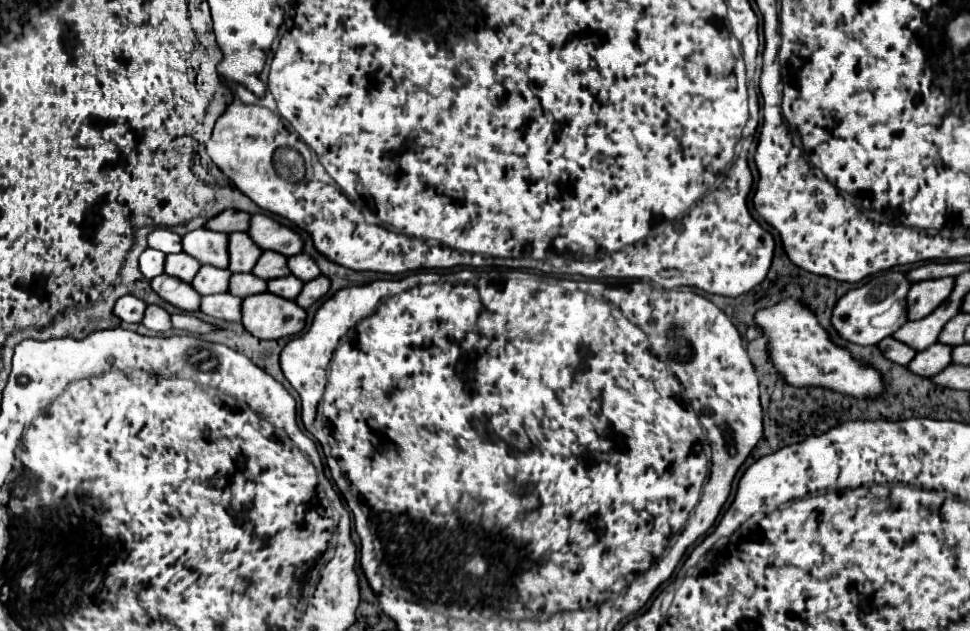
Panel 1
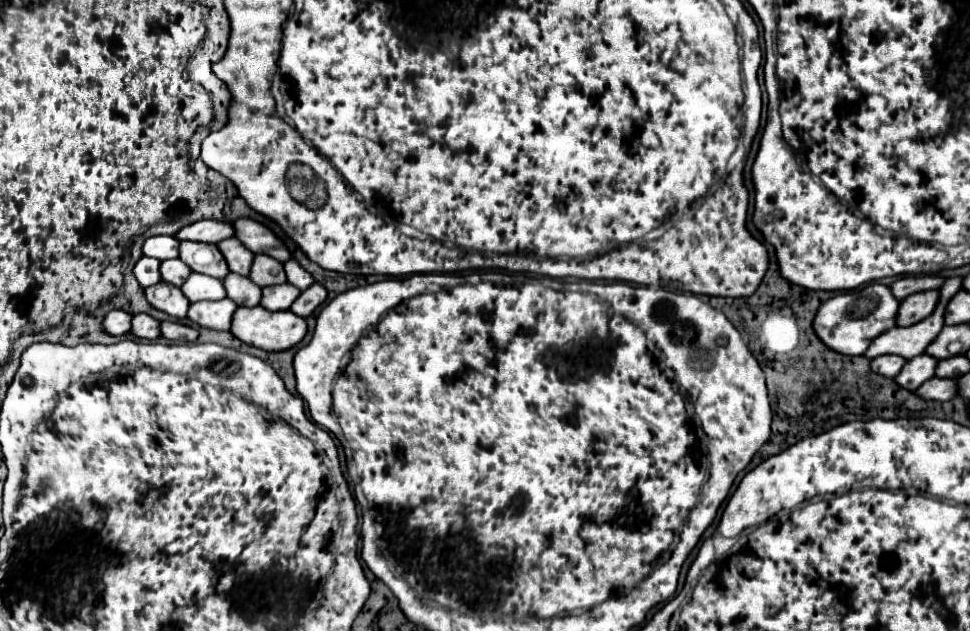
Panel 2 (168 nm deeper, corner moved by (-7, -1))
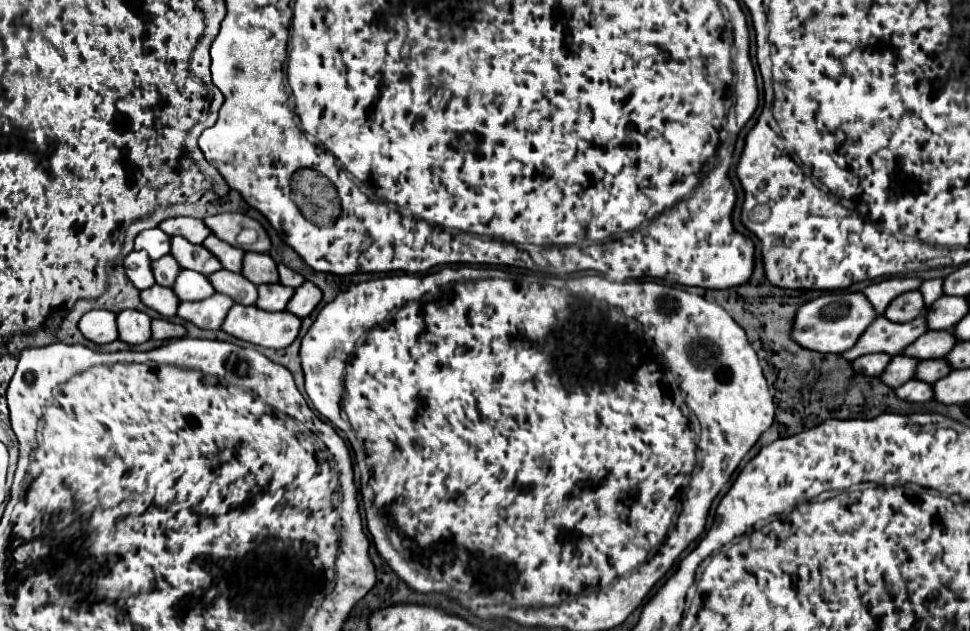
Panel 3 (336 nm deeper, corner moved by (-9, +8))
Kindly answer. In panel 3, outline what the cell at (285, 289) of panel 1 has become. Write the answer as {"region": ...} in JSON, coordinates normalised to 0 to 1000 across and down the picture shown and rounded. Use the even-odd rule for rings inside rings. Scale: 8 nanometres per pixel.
{"region":[[[288,447],[286,450],[271,450],[271,453],[267,453],[267,472],[265,472],[263,485],[277,491],[277,494],[294,491],[302,463],[304,463],[302,456],[296,456],[294,450],[288,450]]]}

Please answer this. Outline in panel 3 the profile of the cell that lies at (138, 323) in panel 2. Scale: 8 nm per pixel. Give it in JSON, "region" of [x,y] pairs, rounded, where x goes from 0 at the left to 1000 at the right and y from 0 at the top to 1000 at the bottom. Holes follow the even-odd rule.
{"region":[[[127,491],[121,501],[123,536],[131,545],[145,545],[156,536],[156,504],[143,491]]]}

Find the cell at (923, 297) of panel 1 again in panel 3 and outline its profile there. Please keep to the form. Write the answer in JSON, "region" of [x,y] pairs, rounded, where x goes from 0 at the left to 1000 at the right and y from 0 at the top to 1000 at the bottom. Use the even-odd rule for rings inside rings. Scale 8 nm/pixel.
{"region":[[[941,460],[941,463],[933,463],[933,466],[925,469],[914,485],[912,504],[921,507],[921,510],[939,510],[941,504],[952,498],[952,491],[954,491],[952,466],[947,460]]]}

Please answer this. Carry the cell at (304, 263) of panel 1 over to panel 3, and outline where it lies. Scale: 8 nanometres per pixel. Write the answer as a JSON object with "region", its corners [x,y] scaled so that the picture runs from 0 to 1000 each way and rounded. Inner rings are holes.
{"region":[[[288,418],[288,447],[294,450],[294,453],[300,453],[300,456],[308,456],[314,444],[312,444],[312,437],[308,431],[296,425],[294,418]]]}

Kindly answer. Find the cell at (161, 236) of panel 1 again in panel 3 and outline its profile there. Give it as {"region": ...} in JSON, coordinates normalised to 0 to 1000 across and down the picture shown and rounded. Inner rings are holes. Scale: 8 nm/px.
{"region":[[[164,361],[147,365],[139,380],[139,396],[149,396],[156,406],[156,412],[162,412],[176,399],[176,374],[172,374]]]}

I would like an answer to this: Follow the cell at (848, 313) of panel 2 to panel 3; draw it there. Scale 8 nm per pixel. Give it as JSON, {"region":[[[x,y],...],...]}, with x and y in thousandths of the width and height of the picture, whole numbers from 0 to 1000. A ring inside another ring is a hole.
{"region":[[[873,460],[853,463],[828,482],[822,491],[820,517],[818,517],[818,539],[826,545],[828,552],[834,552],[840,558],[867,561],[884,545],[888,529],[898,517],[902,504],[906,504],[906,494],[900,488],[900,482],[894,475],[890,463],[873,463]]]}

